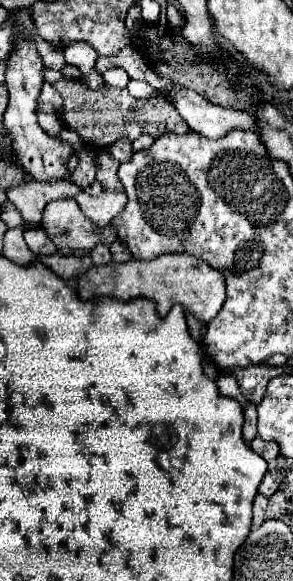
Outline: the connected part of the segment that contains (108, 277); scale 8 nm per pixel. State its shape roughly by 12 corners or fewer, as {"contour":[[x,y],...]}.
{"contour":[[188,253],[90,267],[84,301],[180,303],[208,323],[226,299],[224,275]]}

